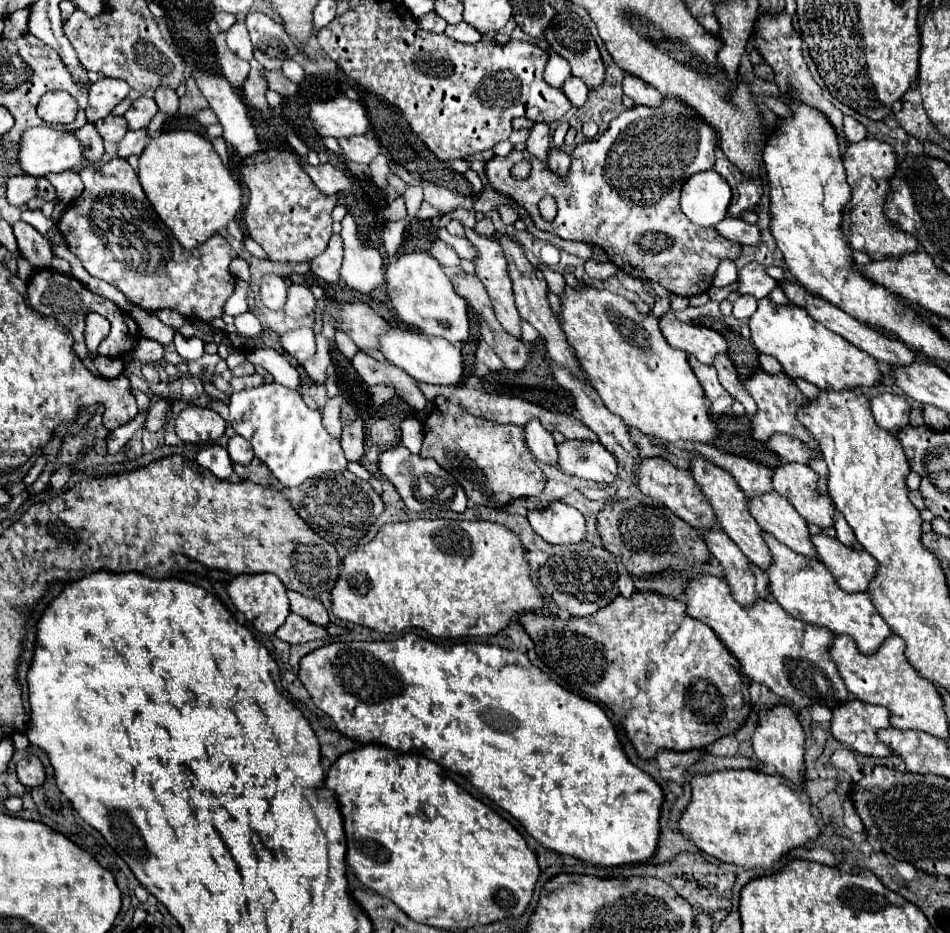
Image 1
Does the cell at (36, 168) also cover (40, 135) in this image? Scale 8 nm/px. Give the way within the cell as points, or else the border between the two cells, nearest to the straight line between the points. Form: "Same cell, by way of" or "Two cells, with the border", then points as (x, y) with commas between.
Same cell, by way of (42, 152)

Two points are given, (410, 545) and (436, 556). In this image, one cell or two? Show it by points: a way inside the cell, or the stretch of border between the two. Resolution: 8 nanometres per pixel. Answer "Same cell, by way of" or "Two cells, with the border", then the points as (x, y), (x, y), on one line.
Same cell, by way of (411, 557), (419, 560)

